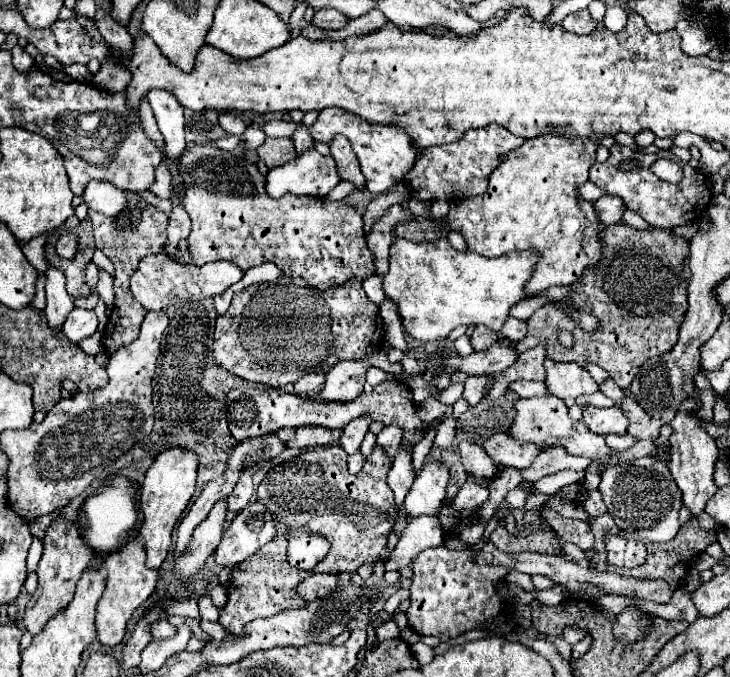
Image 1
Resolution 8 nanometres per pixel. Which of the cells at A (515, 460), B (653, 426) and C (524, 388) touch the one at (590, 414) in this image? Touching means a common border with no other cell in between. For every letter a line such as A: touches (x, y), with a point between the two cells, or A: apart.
A: apart
B: touches (625, 417)
C: apart

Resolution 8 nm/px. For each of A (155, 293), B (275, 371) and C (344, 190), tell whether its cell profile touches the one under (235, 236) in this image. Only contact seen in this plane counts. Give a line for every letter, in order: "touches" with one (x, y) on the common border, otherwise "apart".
A: touches (219, 260)
B: touches (318, 287)
C: touches (333, 200)

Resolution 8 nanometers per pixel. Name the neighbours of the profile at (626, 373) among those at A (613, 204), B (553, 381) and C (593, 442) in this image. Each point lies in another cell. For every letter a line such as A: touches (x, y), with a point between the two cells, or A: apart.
A: touches (612, 223)
B: touches (565, 361)
C: apart

